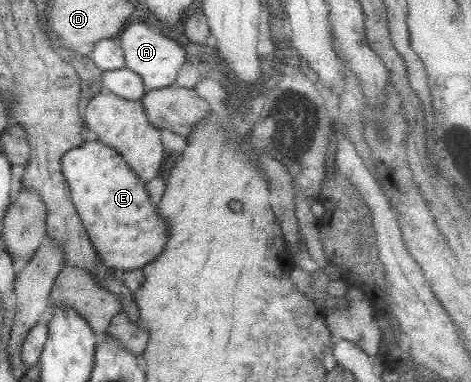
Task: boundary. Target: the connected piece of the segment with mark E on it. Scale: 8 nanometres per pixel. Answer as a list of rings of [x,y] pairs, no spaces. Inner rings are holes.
[[[98,140],[82,142],[60,158],[75,213],[103,266],[113,271],[140,269],[151,262],[165,244],[164,220],[150,202],[145,184],[112,149]]]

